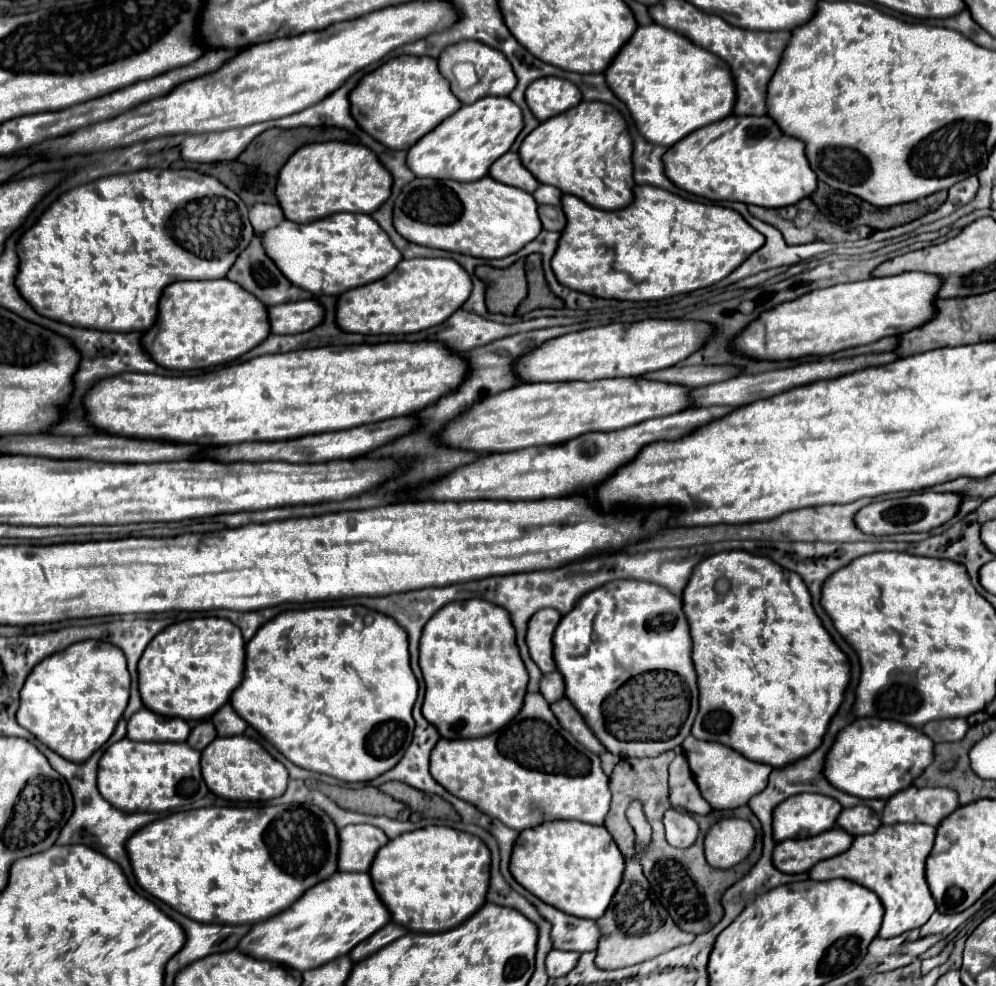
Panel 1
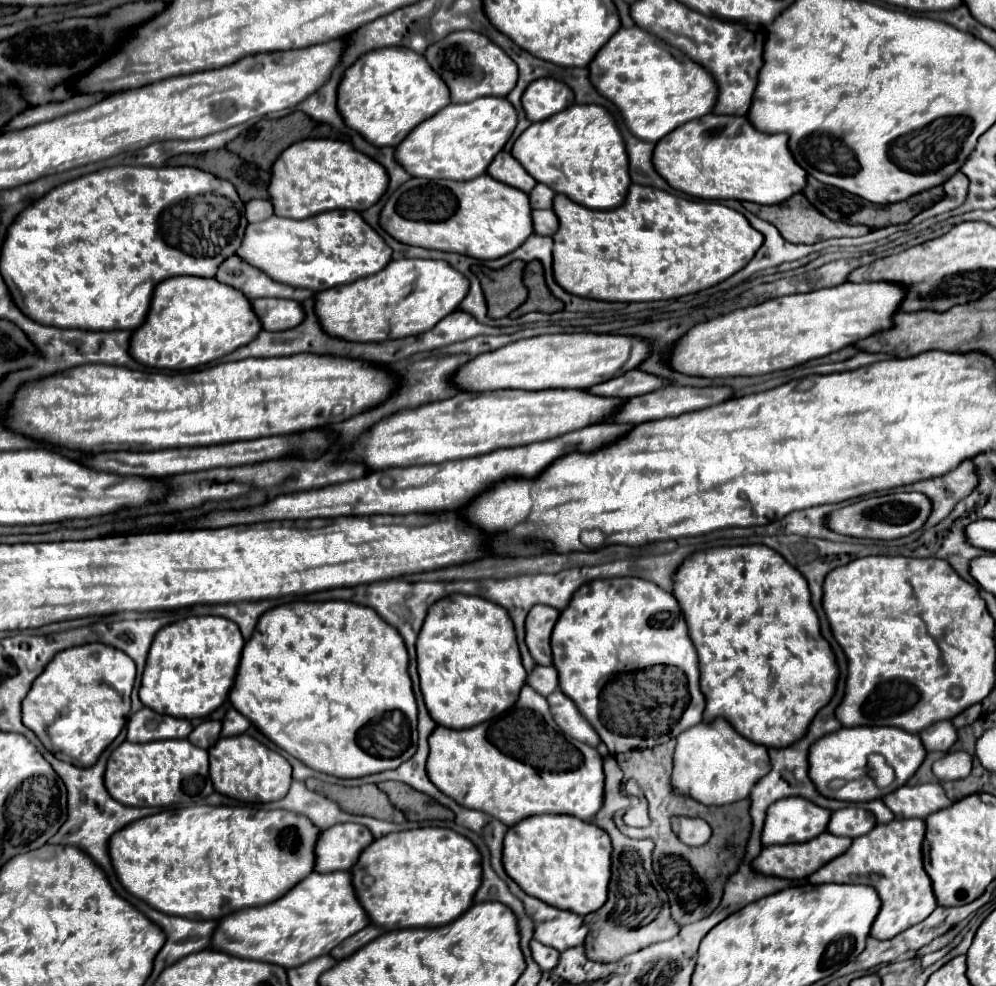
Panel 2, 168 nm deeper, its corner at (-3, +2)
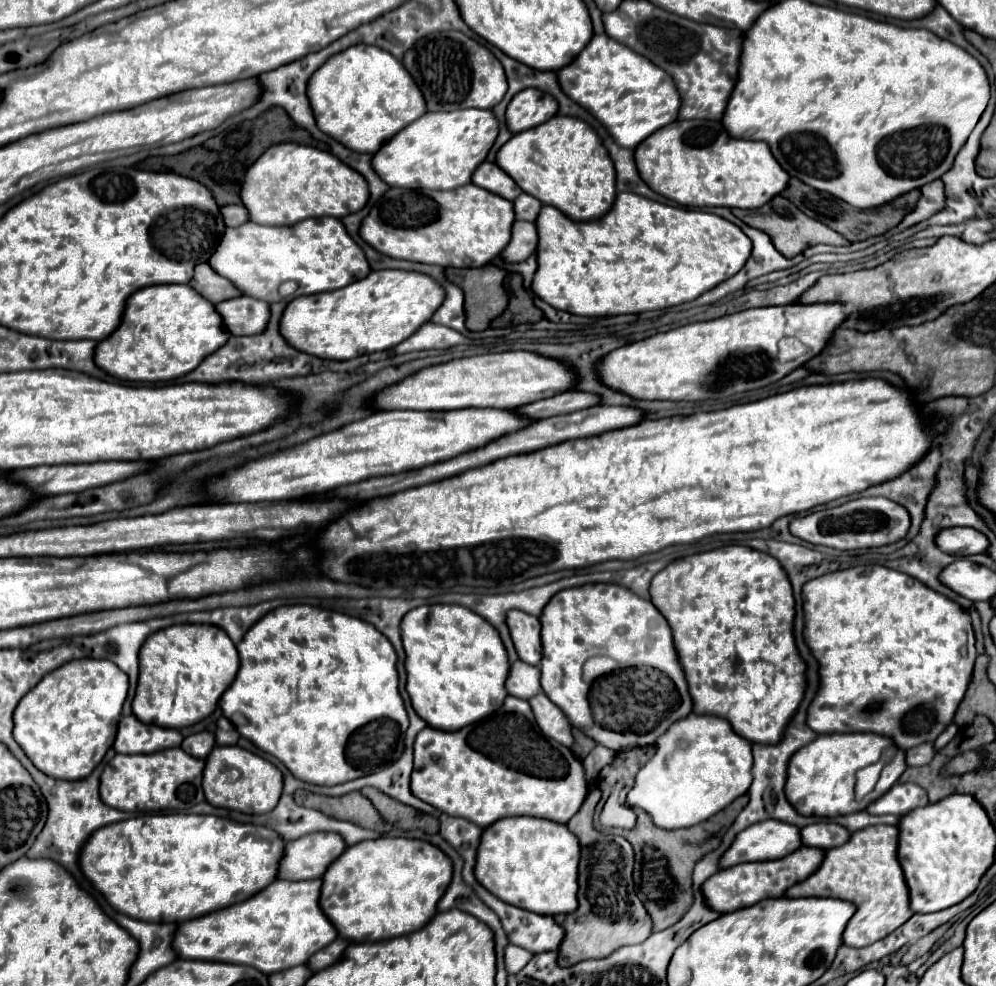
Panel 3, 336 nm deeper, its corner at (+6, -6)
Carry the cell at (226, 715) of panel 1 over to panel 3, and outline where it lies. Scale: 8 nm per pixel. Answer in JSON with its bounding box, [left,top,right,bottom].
[215,717,239,745]

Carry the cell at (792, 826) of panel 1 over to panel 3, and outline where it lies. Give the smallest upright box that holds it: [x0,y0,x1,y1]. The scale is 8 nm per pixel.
[721,821,801,867]

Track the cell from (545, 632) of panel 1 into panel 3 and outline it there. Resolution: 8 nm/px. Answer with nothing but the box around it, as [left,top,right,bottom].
[507,611,541,665]

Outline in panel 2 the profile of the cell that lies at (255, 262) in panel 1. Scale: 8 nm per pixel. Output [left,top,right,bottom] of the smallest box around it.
[216,255,314,301]

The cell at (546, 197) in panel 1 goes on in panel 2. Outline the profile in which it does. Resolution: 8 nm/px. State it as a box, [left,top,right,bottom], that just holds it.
[530,183,554,209]

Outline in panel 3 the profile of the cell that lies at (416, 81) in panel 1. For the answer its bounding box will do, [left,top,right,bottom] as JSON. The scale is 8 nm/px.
[307,45,427,153]

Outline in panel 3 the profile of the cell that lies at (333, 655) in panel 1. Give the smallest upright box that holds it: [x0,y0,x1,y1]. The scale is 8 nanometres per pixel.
[219,605,409,785]

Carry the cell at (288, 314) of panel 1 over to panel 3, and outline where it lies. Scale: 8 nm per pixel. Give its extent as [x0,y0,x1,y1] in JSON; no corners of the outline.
[217,295,271,335]

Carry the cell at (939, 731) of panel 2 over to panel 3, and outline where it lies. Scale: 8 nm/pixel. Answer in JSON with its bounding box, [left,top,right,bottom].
[907,743,937,767]

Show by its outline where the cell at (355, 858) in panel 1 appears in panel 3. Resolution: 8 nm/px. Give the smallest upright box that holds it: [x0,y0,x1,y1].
[279,833,347,881]

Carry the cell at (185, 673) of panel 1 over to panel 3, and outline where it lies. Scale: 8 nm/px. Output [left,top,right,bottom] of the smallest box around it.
[133,625,239,729]

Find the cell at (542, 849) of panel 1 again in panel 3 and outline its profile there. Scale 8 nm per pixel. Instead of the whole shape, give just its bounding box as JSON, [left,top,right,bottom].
[475,817,579,917]

